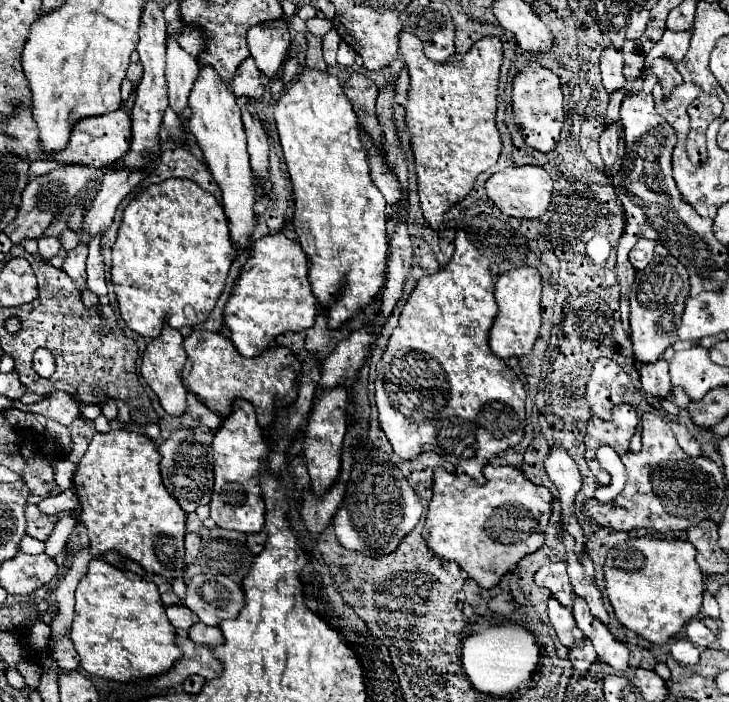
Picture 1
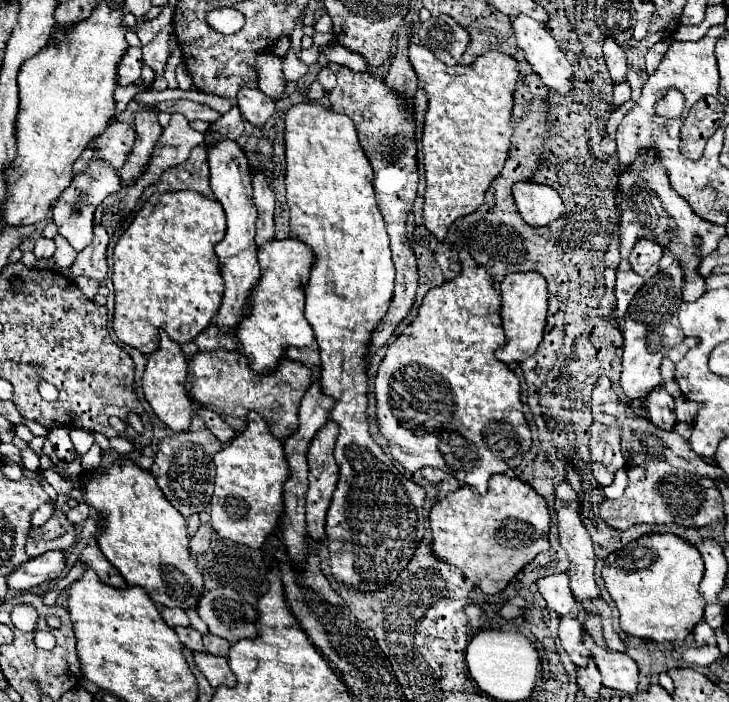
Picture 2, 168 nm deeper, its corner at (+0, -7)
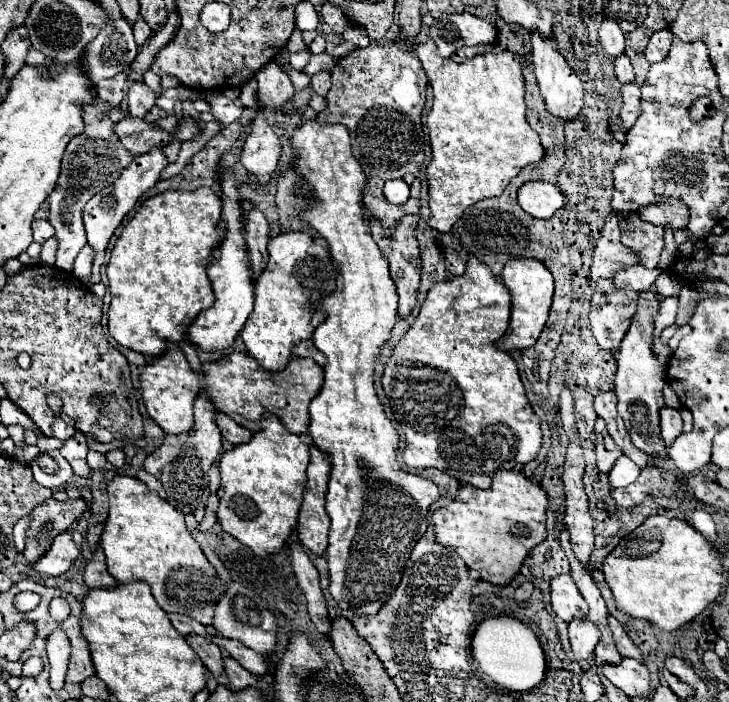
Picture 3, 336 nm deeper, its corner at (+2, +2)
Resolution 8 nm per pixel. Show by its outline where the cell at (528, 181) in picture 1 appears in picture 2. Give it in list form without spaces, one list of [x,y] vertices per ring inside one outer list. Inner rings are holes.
[[[516,182],[512,188],[520,216],[530,226],[548,226],[564,214],[564,204],[558,192],[536,182]]]

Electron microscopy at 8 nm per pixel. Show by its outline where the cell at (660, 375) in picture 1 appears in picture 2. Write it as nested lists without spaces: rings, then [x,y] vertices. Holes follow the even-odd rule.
[[[662,386],[650,392],[646,406],[648,406],[648,420],[654,426],[662,430],[672,430],[674,424],[678,422],[674,416],[674,398]]]

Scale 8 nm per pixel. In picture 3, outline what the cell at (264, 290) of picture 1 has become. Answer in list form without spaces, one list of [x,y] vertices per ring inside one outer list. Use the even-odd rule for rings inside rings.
[[[280,233],[278,237],[272,237],[268,243],[268,263],[264,271],[256,279],[256,301],[254,301],[254,311],[248,317],[248,323],[242,329],[242,341],[248,349],[248,353],[268,371],[280,371],[286,367],[288,357],[292,357],[292,347],[304,339],[310,339],[314,329],[324,321],[322,315],[320,319],[316,317],[318,311],[314,309],[314,303],[324,295],[334,291],[334,265],[330,259],[328,243],[324,239],[314,239],[308,233]]]

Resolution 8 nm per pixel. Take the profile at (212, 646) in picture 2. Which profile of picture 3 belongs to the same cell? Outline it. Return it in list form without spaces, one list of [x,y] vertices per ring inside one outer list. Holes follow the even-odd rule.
[[[212,635],[212,643],[216,643],[220,649],[228,651],[244,669],[248,669],[254,675],[264,675],[268,671],[266,665],[264,665],[264,657],[258,655],[256,651],[244,647],[240,641],[226,639],[226,637],[220,637],[220,635]]]

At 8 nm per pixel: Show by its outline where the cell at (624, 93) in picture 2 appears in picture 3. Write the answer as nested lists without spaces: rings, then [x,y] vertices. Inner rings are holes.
[[[626,55],[616,57],[614,67],[616,67],[616,77],[618,77],[620,83],[632,83],[632,81],[634,81],[634,71],[632,71],[630,59],[628,59]]]

